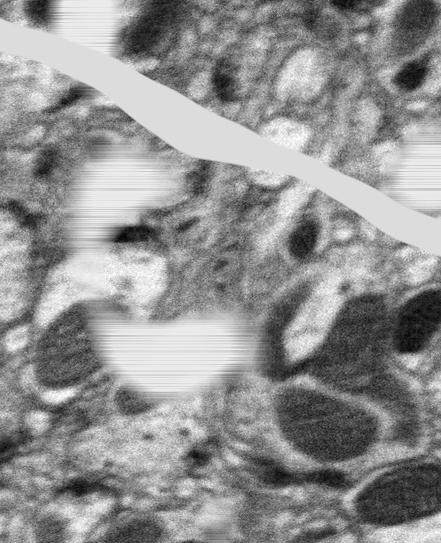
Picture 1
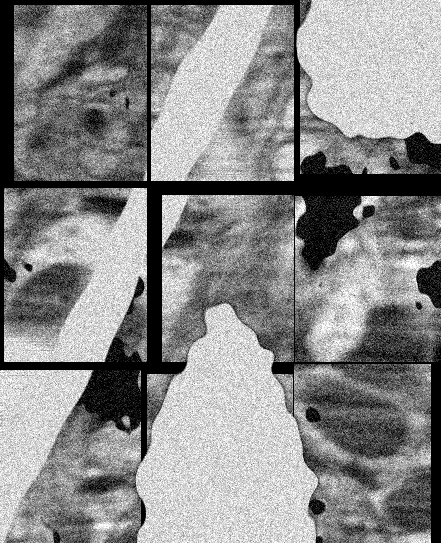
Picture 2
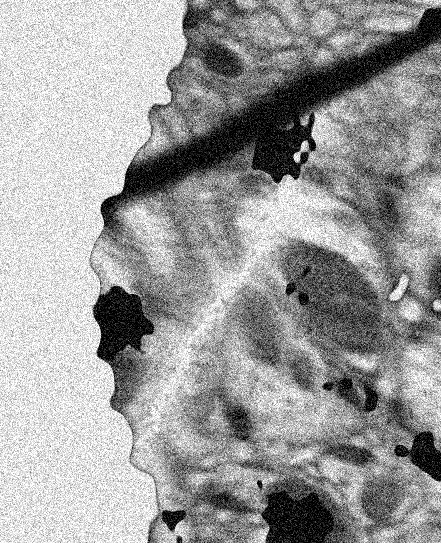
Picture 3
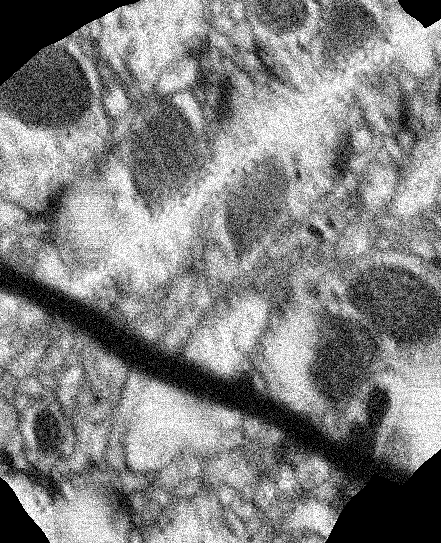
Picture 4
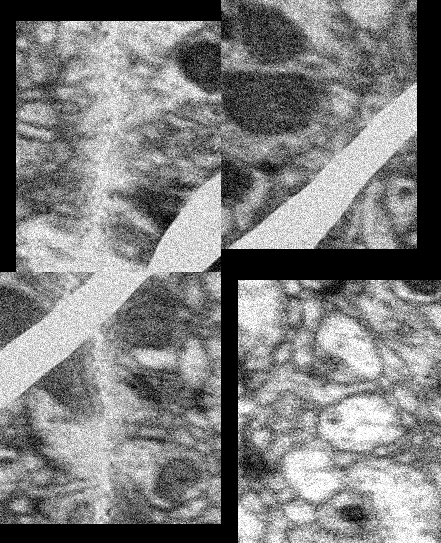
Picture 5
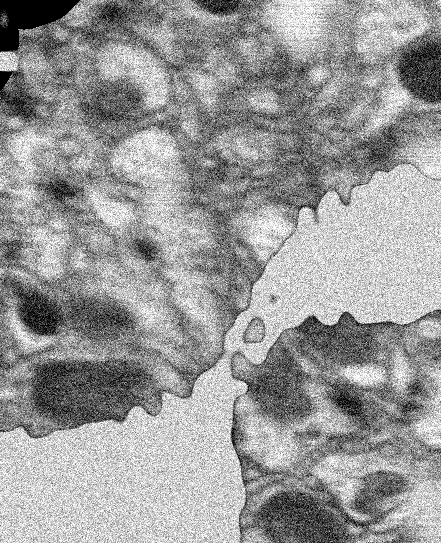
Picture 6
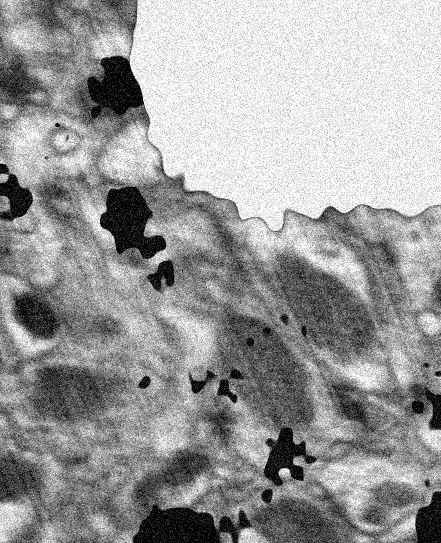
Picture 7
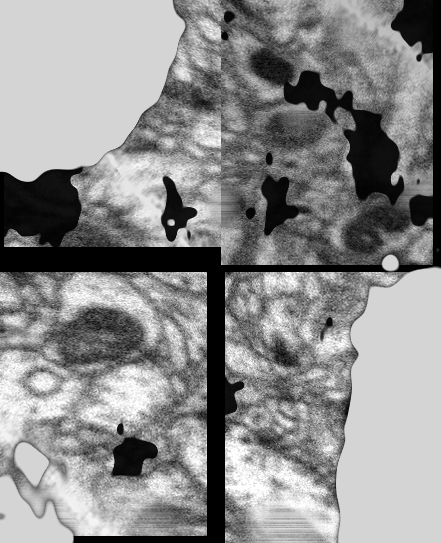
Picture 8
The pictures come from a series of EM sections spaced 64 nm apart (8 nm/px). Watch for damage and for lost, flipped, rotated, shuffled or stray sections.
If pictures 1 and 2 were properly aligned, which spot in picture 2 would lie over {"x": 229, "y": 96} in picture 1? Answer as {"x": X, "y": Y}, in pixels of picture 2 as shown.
{"x": 242, "y": 132}

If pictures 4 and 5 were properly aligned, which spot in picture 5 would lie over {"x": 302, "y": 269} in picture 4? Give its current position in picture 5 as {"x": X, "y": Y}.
{"x": 362, "y": 58}

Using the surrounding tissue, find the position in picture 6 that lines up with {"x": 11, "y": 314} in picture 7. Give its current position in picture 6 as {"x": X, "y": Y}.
{"x": 15, "y": 310}

